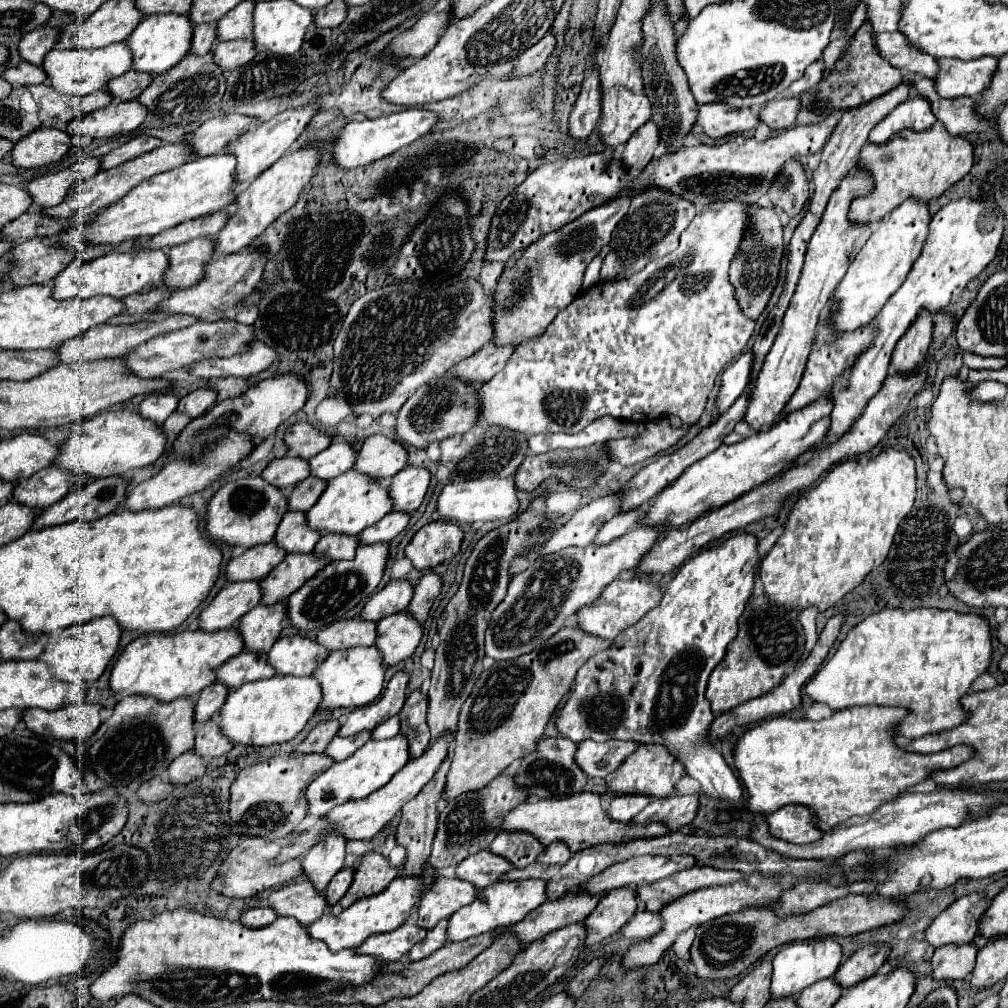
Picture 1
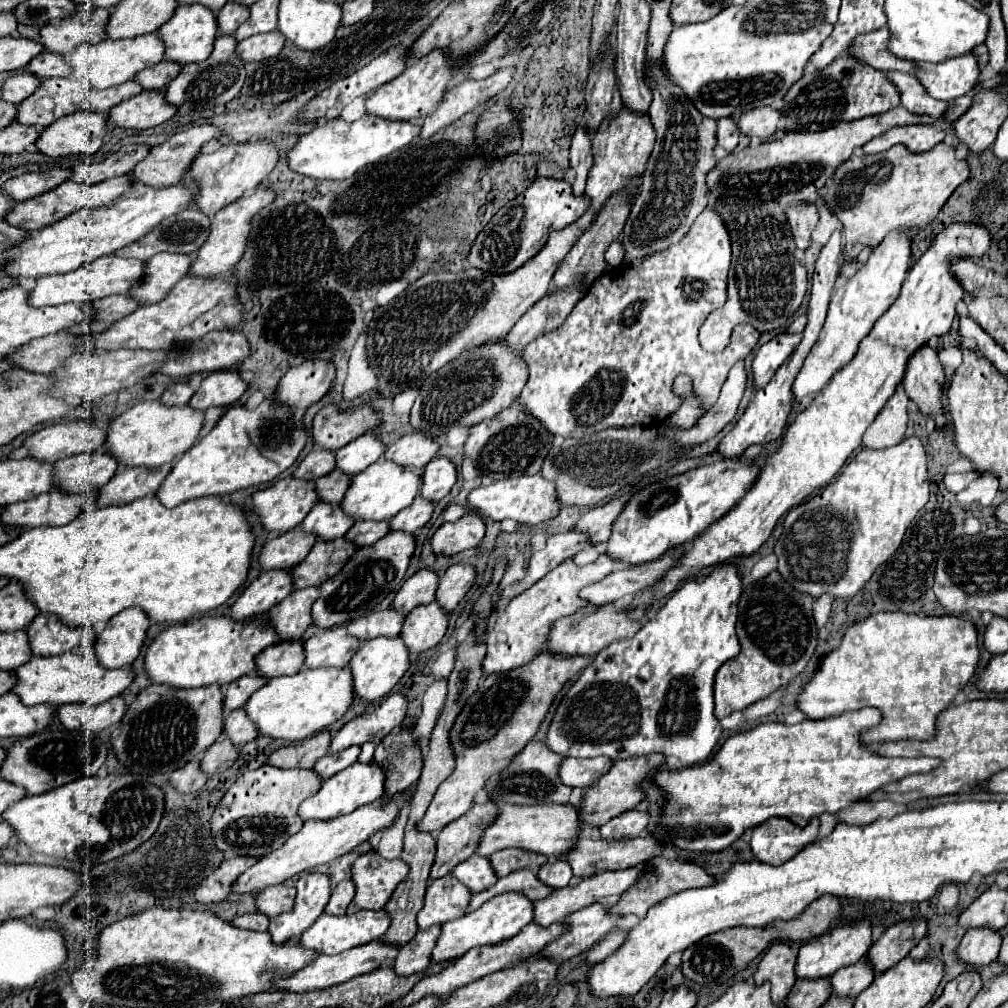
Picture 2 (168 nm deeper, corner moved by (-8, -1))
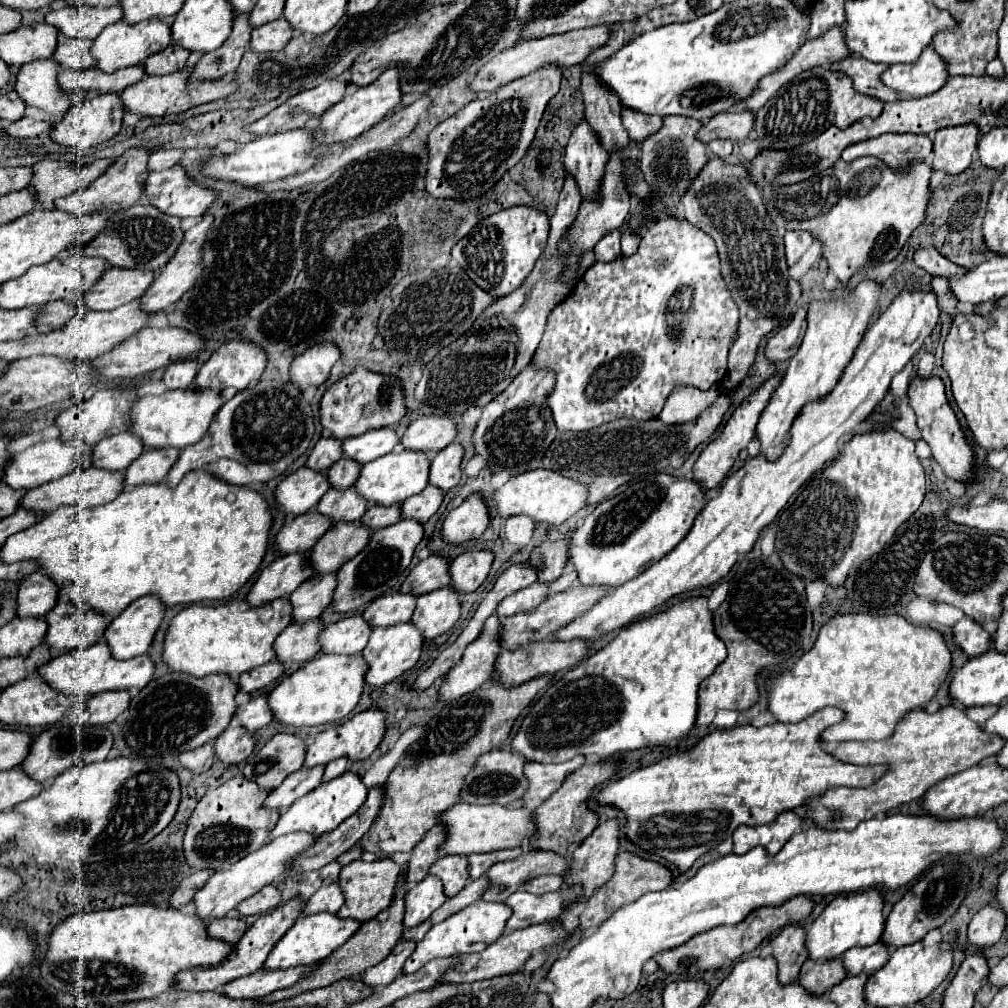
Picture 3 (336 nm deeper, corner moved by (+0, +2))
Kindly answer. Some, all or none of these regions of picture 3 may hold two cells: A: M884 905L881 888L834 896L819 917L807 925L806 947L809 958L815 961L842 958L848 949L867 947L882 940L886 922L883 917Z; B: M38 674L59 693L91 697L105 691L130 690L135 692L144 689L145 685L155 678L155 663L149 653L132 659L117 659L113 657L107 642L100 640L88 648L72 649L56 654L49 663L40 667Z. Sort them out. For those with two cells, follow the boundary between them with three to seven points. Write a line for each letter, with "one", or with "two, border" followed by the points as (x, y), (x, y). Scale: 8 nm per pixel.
A: one
B: one

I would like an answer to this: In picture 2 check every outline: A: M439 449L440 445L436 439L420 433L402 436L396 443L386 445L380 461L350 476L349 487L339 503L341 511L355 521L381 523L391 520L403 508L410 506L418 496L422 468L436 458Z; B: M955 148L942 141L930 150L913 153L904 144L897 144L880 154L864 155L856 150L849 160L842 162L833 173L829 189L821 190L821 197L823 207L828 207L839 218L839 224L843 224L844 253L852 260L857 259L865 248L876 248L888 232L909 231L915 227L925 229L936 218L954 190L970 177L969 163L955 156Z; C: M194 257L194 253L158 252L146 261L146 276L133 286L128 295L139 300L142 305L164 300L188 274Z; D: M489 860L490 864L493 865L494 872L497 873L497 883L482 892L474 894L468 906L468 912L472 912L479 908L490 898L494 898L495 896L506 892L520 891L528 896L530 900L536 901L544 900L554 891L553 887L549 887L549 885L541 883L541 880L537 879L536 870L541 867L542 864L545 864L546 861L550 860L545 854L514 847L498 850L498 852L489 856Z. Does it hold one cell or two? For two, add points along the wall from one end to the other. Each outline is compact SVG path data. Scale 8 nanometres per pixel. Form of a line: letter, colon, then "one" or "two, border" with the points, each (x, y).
A: two, border (381, 459), (389, 459), (398, 465), (421, 469)
B: one
C: one
D: two, border (535, 871), (523, 867), (498, 877)

